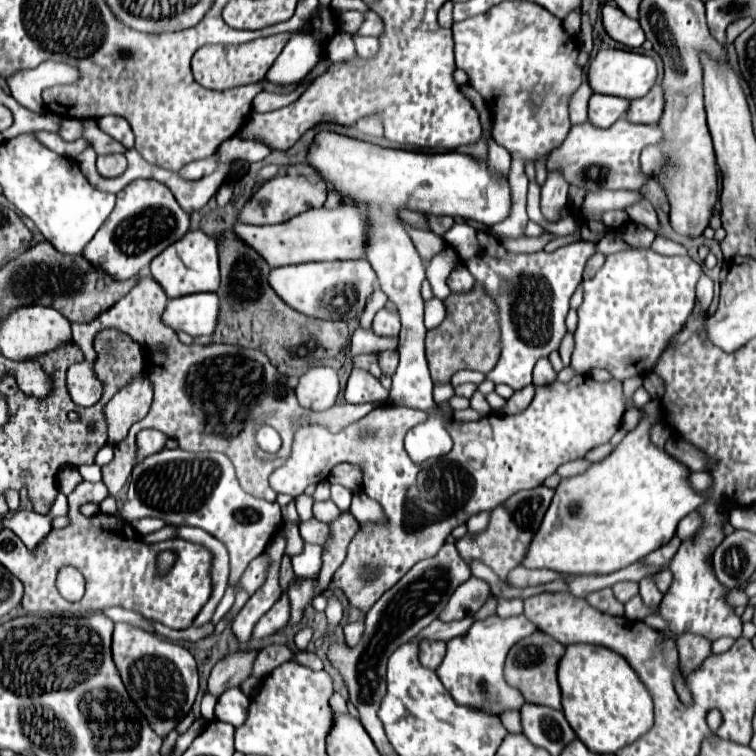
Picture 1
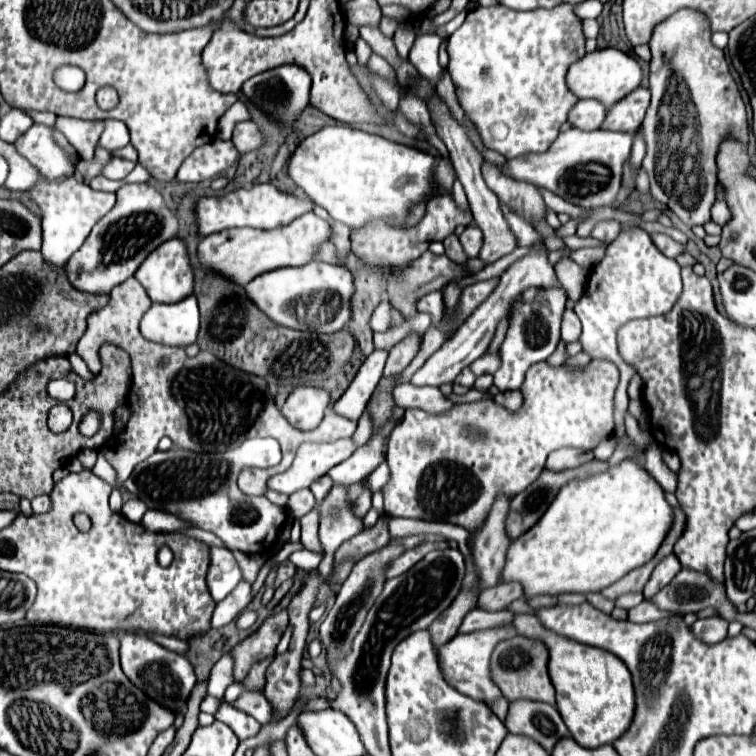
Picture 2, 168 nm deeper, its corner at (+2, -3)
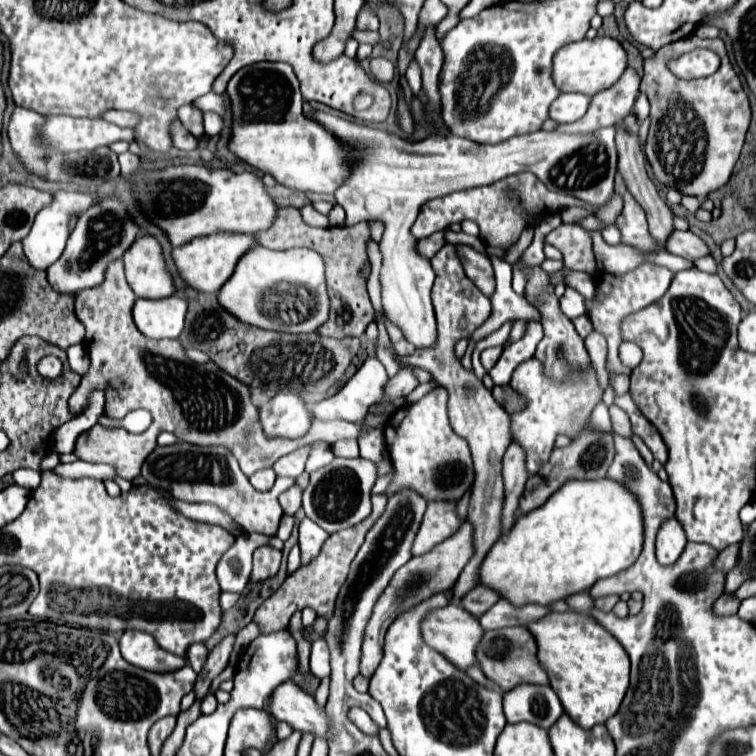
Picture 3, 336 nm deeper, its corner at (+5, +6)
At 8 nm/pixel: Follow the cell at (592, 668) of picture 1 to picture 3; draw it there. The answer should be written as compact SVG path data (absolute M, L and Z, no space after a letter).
M555 613L531 621L527 629L539 645L539 661L545 667L553 691L561 697L565 713L583 729L603 725L611 719L629 687L629 657L621 643L605 633L585 613Z

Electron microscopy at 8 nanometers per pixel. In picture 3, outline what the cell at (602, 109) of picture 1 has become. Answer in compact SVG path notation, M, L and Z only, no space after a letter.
M561 93L561 97L557 97L557 101L553 101L549 115L557 123L575 123L585 115L585 111L589 109L589 103L591 103L589 95Z

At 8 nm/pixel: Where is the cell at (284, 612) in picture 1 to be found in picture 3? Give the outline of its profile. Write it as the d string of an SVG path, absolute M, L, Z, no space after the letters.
M257 547L253 553L253 571L251 571L251 581L259 583L265 579L275 577L275 573L279 571L279 563L281 563L281 551L273 549L273 547Z

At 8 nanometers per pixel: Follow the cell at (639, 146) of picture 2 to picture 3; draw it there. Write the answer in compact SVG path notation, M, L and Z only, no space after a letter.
M640 93L633 107L633 113L635 113L637 121L639 121L639 123L643 123L643 121L647 119L649 111L650 111L649 101L645 94Z

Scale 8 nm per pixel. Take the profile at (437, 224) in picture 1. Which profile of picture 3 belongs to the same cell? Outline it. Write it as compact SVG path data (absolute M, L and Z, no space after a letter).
M457 245L457 255L461 259L461 265L465 269L465 275L477 285L481 293L487 297L493 295L495 291L495 277L493 277L493 265L491 259L471 245Z

